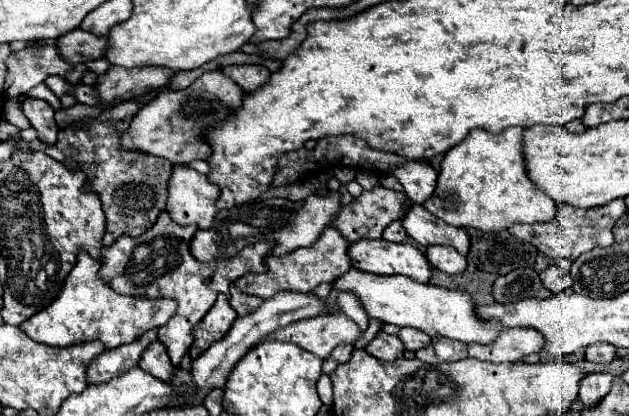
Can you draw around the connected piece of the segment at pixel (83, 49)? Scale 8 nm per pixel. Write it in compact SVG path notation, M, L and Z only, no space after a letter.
M80 28L60 36L56 46L70 64L80 64L102 58L108 48L108 36L96 36Z

